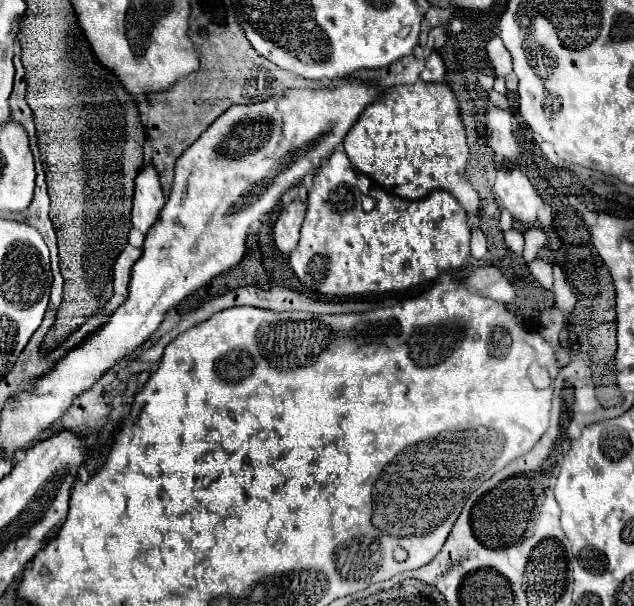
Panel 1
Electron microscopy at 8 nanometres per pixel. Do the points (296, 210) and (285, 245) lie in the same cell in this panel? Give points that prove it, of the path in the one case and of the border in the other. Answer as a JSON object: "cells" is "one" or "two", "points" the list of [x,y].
{"cells":"one","points":[[290,228]]}

